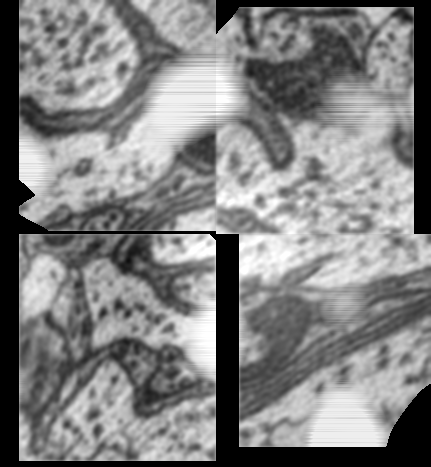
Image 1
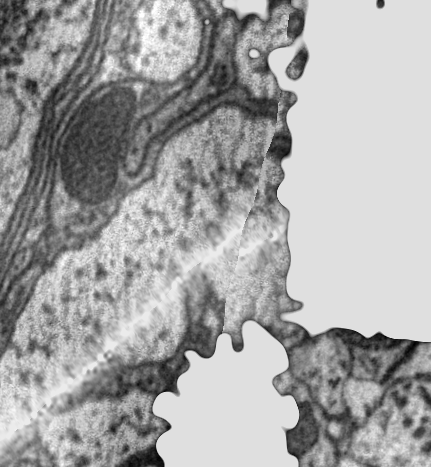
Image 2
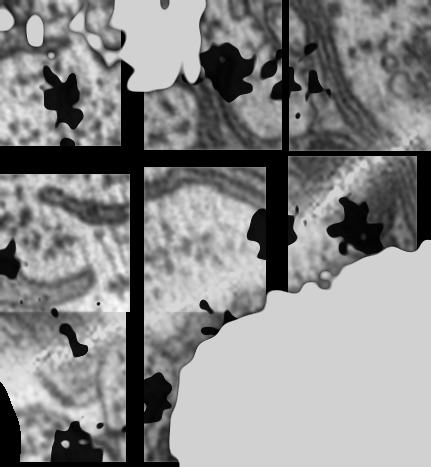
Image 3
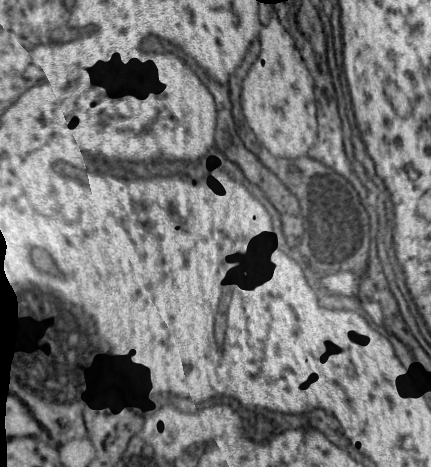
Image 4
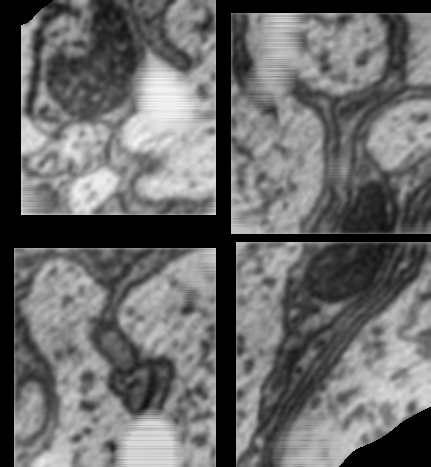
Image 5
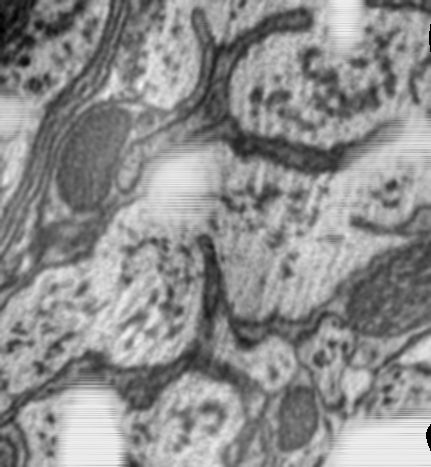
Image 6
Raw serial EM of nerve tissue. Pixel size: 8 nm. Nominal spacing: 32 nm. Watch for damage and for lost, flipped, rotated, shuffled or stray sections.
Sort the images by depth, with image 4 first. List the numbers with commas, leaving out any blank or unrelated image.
4, 6, 2, 5, 3, 1

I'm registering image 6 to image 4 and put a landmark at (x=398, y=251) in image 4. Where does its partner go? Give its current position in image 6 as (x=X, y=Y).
(x=19, y=181)

